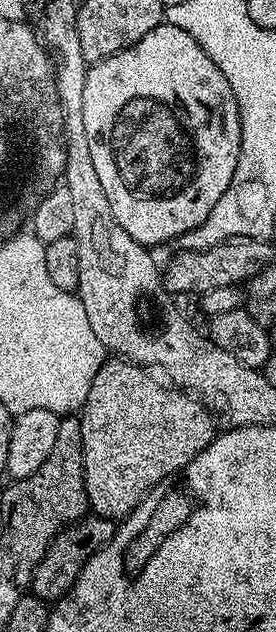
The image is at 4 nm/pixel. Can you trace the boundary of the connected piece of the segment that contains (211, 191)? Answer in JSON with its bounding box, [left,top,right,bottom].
[84,23,242,247]

